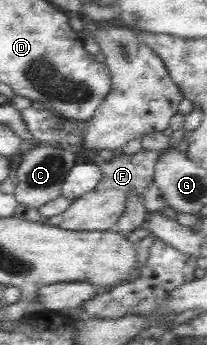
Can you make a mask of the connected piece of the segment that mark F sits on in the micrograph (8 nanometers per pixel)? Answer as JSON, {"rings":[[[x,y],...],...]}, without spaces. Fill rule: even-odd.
{"rings":[[[183,129],[179,131],[168,132],[169,143],[165,148],[160,150],[149,150],[141,148],[134,154],[120,154],[112,156],[109,160],[97,162],[97,167],[101,171],[99,184],[81,198],[72,201],[69,208],[61,214],[48,218],[47,221],[53,226],[73,231],[111,231],[119,222],[121,215],[125,212],[126,202],[137,195],[141,197],[147,192],[149,185],[154,180],[154,168],[156,167],[159,157],[171,149],[176,149],[179,143],[185,140],[186,133]]]}

